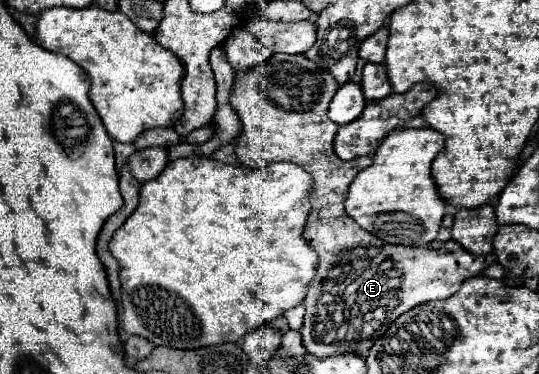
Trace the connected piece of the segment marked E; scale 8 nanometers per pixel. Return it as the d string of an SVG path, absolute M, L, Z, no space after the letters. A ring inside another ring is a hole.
M273 55L267 63L251 69L245 73L245 77L237 77L233 91L231 91L231 105L235 113L241 119L243 133L237 137L237 159L249 168L264 168L275 161L289 161L295 165L301 165L305 171L309 171L315 179L315 191L313 191L313 209L309 213L307 225L305 225L305 239L319 255L319 269L317 269L317 281L313 281L309 287L309 293L305 297L305 323L301 329L303 345L305 349L319 357L333 357L341 353L355 353L359 357L367 357L369 349L373 347L371 341L381 337L389 325L403 315L405 311L417 307L419 303L427 303L433 299L447 299L461 283L469 277L479 275L487 265L495 263L495 255L471 255L467 253L457 241L447 241L439 249L429 247L399 247L389 245L375 235L361 229L347 213L345 213L345 193L355 179L355 175L369 167L373 163L371 157L359 157L353 161L341 161L333 151L333 137L337 131L337 125L329 121L327 107L333 99L339 85L335 79L323 71L311 65L305 55Z

